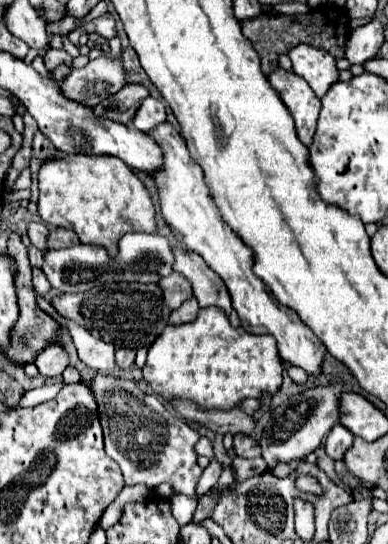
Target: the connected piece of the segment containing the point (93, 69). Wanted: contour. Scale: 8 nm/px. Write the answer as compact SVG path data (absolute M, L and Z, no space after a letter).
M101 56L91 60L85 68L73 68L69 78L61 84L67 98L95 108L105 98L117 94L127 84L127 70L121 58Z

